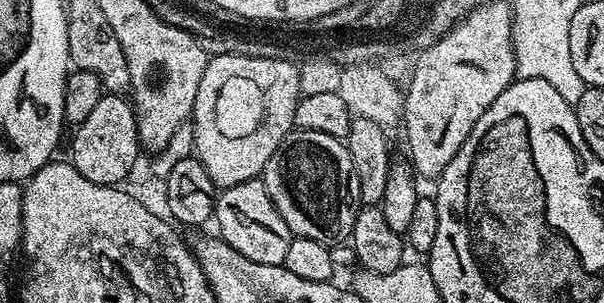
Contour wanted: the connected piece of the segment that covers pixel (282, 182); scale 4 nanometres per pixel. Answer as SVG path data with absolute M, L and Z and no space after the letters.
M291 131L269 158L261 179L292 237L313 238L313 242L328 246L336 246L342 240L344 243L350 237L357 211L355 171L353 158L349 158L349 150L340 137Z

